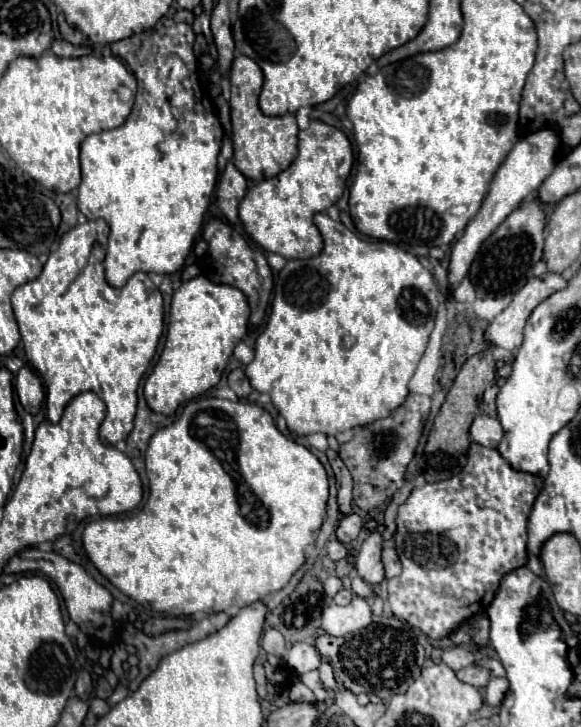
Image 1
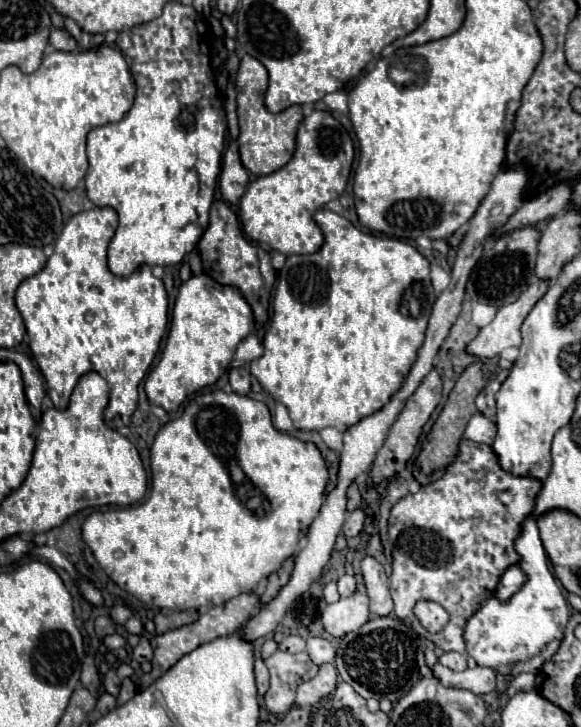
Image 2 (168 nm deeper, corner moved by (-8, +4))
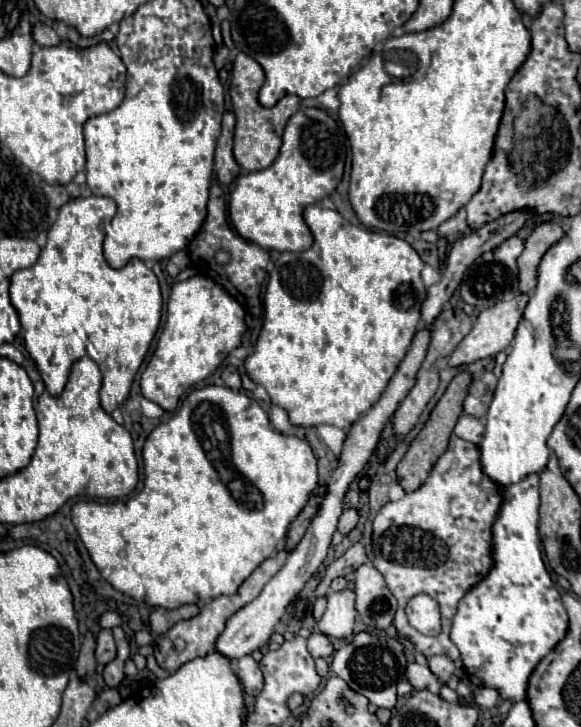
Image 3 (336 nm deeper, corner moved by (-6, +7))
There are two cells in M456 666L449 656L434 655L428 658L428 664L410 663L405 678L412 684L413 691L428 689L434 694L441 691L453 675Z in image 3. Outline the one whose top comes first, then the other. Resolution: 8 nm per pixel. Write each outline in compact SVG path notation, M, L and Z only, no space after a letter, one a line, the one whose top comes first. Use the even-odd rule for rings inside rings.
M434 655L429 657L427 666L440 678L443 685L447 683L456 669L454 661L452 661L449 656L445 655Z
M410 663L406 668L405 678L412 684L413 691L428 689L438 694L443 686L442 681L426 664Z

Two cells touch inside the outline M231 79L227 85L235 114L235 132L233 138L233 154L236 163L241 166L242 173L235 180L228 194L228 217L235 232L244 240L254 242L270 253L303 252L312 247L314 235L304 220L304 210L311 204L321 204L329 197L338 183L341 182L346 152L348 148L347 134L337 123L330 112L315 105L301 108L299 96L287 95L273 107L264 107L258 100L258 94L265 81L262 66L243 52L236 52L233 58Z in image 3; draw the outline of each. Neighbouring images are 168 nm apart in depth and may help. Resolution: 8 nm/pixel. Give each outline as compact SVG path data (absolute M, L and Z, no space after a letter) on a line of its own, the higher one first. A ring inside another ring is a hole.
M236 52L233 58L231 79L227 85L235 114L235 132L233 138L233 154L242 172L255 172L270 167L280 153L282 135L290 117L301 109L299 96L287 95L273 107L264 107L258 100L258 94L265 81L262 66L243 52Z
M318 105L301 108L292 115L286 123L282 140L278 158L270 167L255 172L242 172L238 176L230 190L234 190L232 196L230 192L228 194L227 207L229 221L238 235L270 253L276 250L276 254L303 252L312 247L314 235L304 220L304 210L311 204L321 204L336 190L342 180L348 148L347 134L343 127L331 117L330 112Z

